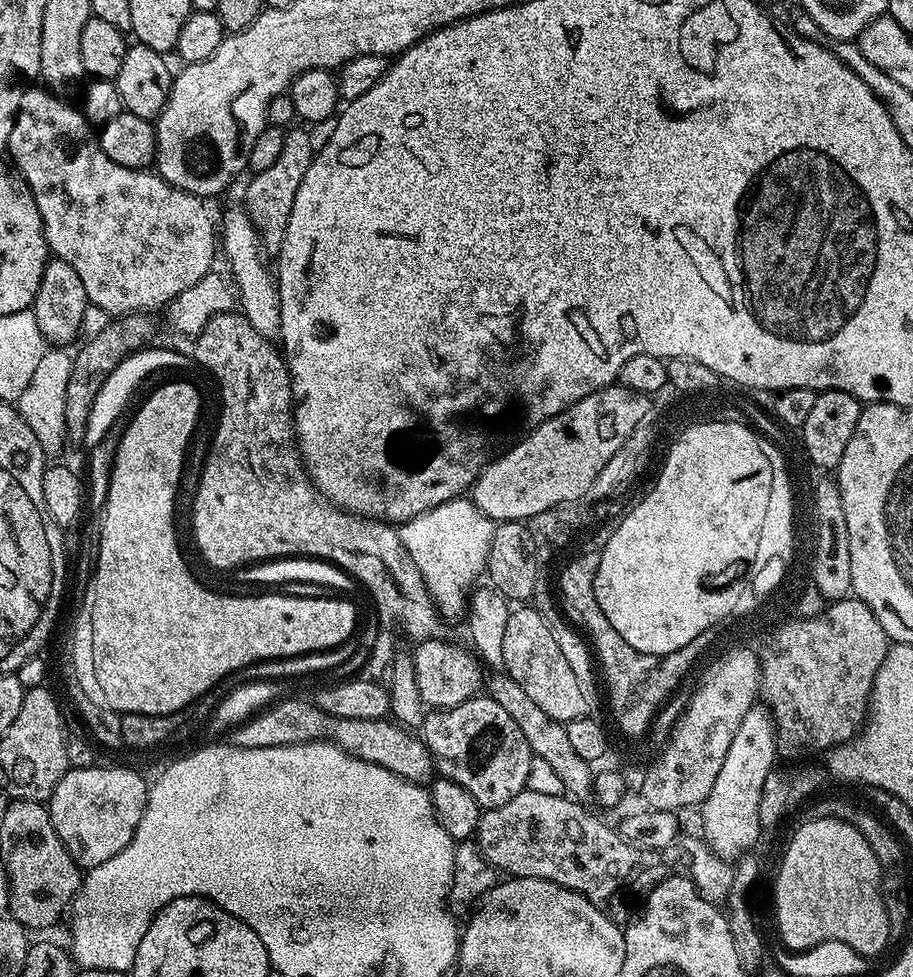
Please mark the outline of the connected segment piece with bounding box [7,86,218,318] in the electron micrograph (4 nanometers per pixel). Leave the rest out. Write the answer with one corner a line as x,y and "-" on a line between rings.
36,86
25,87
22,94
20,109
14,122
14,130
10,130
10,142
8,143
7,155
12,156
11,163
15,171
19,173
28,189
32,191
34,202
38,206
38,214
42,218
44,227
44,237
48,243
48,251
57,260
70,262
74,266
74,271
78,273
78,278
82,278
82,286
88,295
89,304
102,306
102,310
108,312
109,317
134,316
137,314
155,313
155,308
163,309
182,294
189,290
199,279
202,279
208,272
213,271
212,264
218,260
218,228
212,225
212,216
208,213
208,208
201,197
184,192
181,188
176,188
172,184
167,184
159,174
152,170
141,170
139,168
127,168
118,166
102,150
97,133
93,125
89,124
88,119
84,117
83,111
72,104
67,104
64,98
57,93
49,90
47,87
32,88

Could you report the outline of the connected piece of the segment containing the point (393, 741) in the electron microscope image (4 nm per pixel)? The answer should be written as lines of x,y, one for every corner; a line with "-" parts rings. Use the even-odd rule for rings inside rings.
278,699
268,707
261,708
248,720
242,721
230,732
230,742
233,746
250,750
308,744
311,740
326,740
329,744
336,744
343,752
349,752
360,760
382,766
412,784
423,785
434,776
432,756
423,739
415,731
388,718
334,718
317,707
311,699

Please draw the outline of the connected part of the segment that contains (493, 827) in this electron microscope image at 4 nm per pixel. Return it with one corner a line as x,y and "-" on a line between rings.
531,790
518,793
506,806
481,811
480,821
474,837
475,847
484,857
485,862
497,873
509,877
530,876
548,879
558,886
569,888
584,895
594,906
598,907
614,921
624,922
630,912
624,909
624,903
635,896
643,897
658,881
664,879
666,869
659,851
639,848
619,835
617,829
606,821
599,820
592,812
587,812
583,803
567,795
538,794

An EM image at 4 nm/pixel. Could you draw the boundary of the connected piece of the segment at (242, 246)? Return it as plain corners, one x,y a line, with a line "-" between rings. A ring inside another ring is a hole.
236,206
224,216
222,224
222,256
228,259
228,268
232,271
231,283
238,295
239,311
265,338
275,341
280,334
280,295
276,285
276,274
271,263
264,261
266,249
260,240
254,222
250,222
243,207

